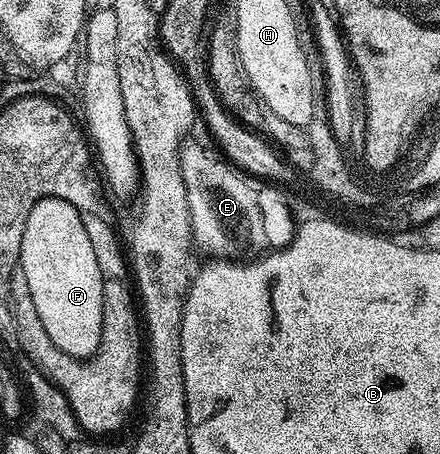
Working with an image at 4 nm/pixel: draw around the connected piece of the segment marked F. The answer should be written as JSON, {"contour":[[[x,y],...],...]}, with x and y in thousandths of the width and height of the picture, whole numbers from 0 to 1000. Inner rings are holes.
{"contour":[[[123,436],[84,445],[73,467],[64,467],[64,493],[55,493],[55,529],[45,537],[41,575],[64,617],[64,643],[73,643],[73,670],[82,670],[82,696],[91,696],[91,714],[100,714],[100,731],[109,731],[118,758],[166,789],[193,793],[214,786],[232,747],[236,615],[191,507],[191,485],[170,454],[155,449],[155,441]]]}

